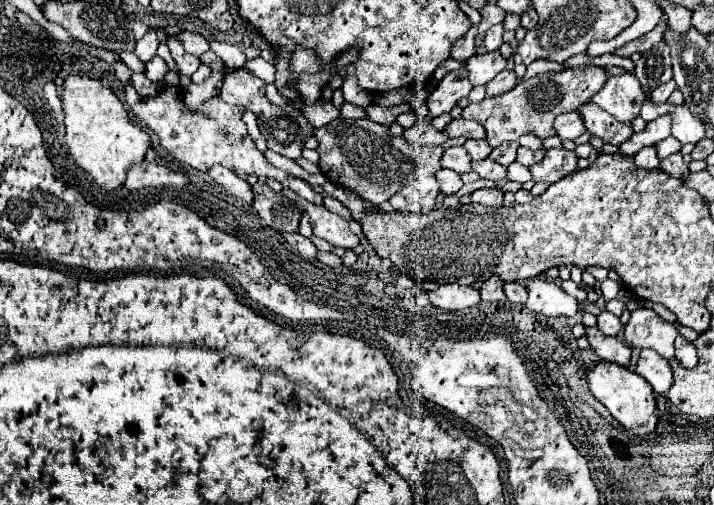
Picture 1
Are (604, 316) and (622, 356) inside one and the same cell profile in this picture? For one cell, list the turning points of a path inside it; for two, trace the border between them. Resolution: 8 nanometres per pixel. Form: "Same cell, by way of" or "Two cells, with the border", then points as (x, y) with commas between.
Two cells, with the border (597, 326), (605, 335), (611, 337), (621, 337)

